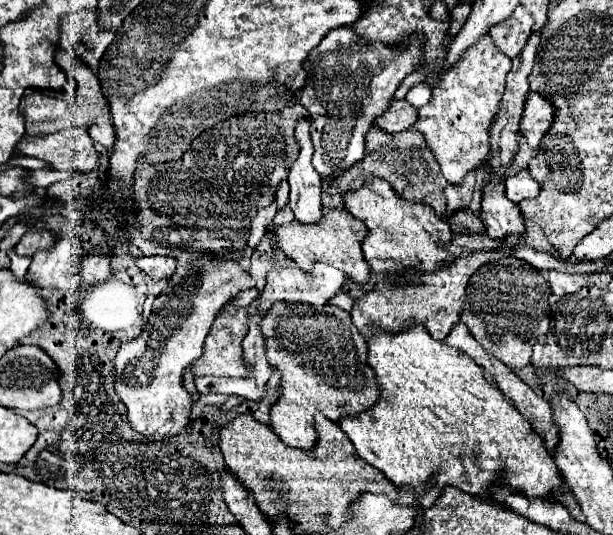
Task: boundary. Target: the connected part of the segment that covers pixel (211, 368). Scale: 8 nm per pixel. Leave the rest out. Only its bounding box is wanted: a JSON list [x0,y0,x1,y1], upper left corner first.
[186,302,252,378]

